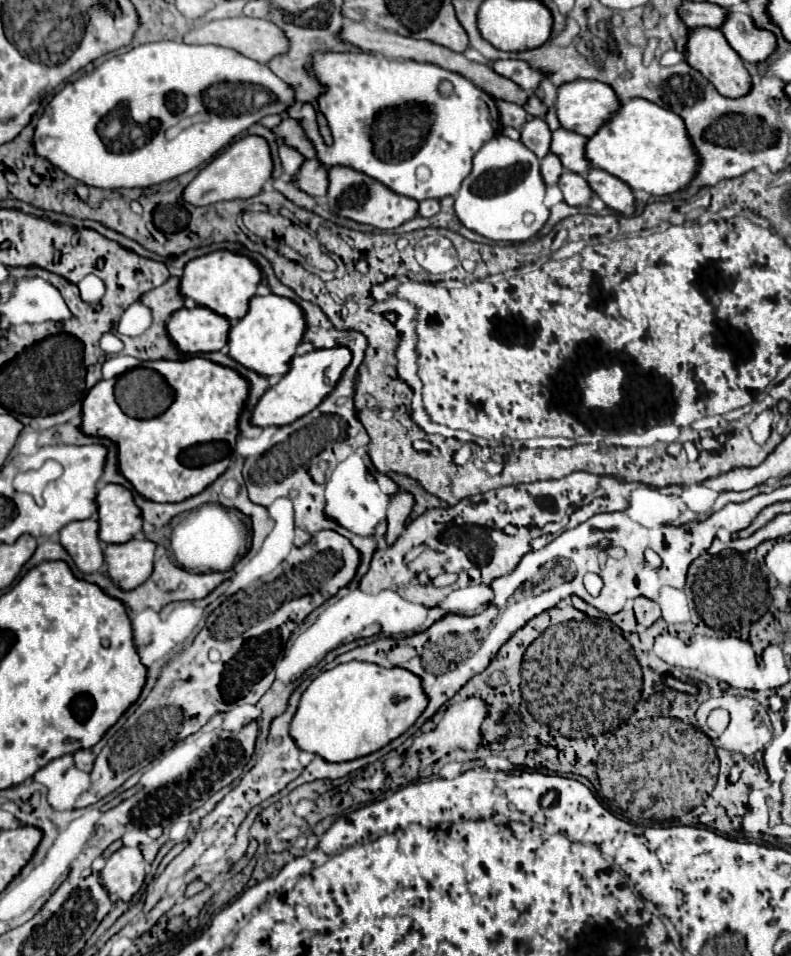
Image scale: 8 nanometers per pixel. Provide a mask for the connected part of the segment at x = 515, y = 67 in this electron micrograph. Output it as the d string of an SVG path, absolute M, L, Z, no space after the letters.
M495 60L495 62L491 64L491 68L493 68L497 74L513 80L513 82L515 82L519 88L523 88L527 94L535 92L535 88L539 86L539 82L541 82L541 78L543 78L541 72L529 68L529 66L527 66L525 62L521 62L521 60Z

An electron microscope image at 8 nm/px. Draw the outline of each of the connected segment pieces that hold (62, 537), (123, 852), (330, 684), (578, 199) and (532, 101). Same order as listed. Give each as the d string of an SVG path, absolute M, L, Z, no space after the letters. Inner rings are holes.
M95 518L67 524L59 532L59 544L69 552L75 566L83 574L93 574L103 566L101 542L97 538L99 524Z
M121 846L101 870L109 894L129 902L145 880L145 860L139 848Z
M347 662L323 672L309 684L309 688L301 694L297 712L289 724L289 734L303 752L317 754L323 760L329 760L331 764L349 762L373 754L397 736L401 736L409 726L413 726L425 706L427 696L421 688L421 680L415 674L403 668L381 668L369 662ZM393 698L401 698L401 702L393 704Z
M565 170L561 174L559 188L563 192L565 204L569 204L569 206L589 206L593 192L591 192L591 188L589 188L589 184L585 182L583 176Z
M531 94L527 98L527 102L523 104L523 110L529 112L529 114L533 114L533 116L543 116L545 114L545 106L543 106L543 102L535 94Z

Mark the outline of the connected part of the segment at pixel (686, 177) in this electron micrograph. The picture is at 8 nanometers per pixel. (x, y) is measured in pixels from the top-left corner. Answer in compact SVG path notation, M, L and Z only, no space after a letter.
M643 98L619 104L619 110L587 138L585 158L591 166L601 168L629 184L631 190L643 190L653 196L667 196L685 188L699 168L699 160L683 120Z

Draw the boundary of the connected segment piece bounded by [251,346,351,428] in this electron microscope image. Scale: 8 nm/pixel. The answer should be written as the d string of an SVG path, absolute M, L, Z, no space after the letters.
M343 346L331 348L331 350L313 350L305 356L295 356L291 360L289 372L267 392L259 398L253 414L251 424L253 426L285 426L295 422L297 418L309 414L313 408L319 406L319 402L335 388L343 368L351 362L351 352Z

